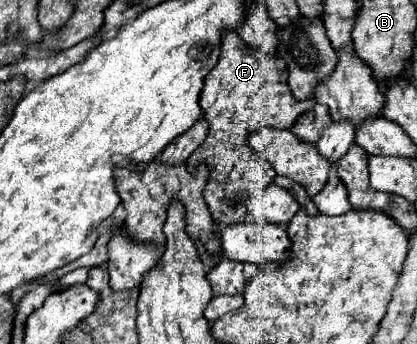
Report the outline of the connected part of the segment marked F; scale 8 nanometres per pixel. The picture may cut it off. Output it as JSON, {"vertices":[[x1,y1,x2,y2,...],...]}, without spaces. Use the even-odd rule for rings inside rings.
{"vertices":[[221,32,221,56,217,66,207,74,201,90,201,108,209,124,205,142,189,156,187,164,197,168,201,162,209,166,209,180,205,184,205,204,211,216,223,224,245,222,249,198,265,188,253,184,253,170,257,166,255,152,249,148,249,134,263,126,291,128,291,124,317,102,315,98,297,100,287,86,285,60,279,56,263,56,241,40,229,40,229,32]]}

